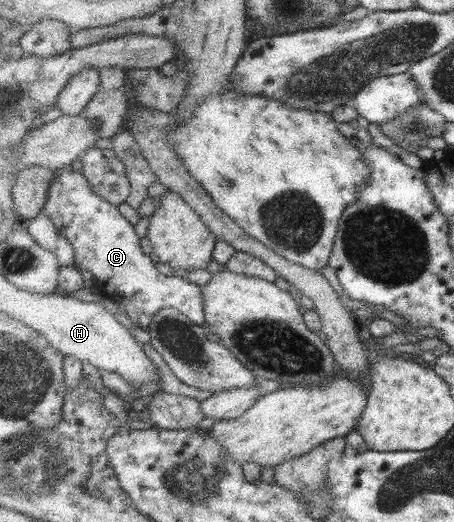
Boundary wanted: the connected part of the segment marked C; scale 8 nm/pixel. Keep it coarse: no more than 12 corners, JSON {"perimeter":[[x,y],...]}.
{"perimeter":[[58,169],[43,212],[74,266],[148,329],[173,307],[205,327],[202,288],[165,276],[81,169]]}

